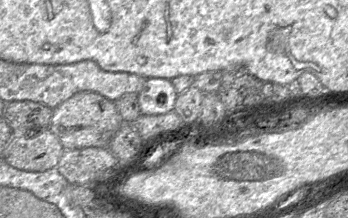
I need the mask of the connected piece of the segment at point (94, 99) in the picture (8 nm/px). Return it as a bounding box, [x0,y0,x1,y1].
[48,91,124,150]

